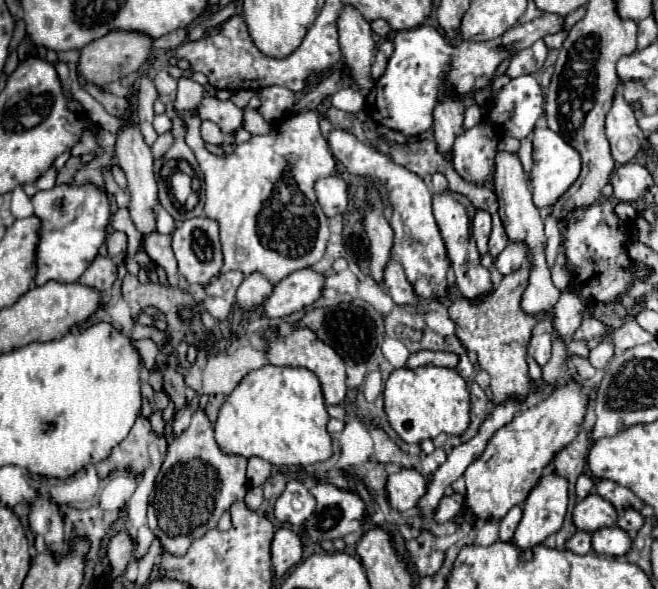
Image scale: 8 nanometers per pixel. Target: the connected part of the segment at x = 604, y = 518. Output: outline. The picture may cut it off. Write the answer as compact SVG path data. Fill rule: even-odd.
M588 494L580 500L572 512L572 520L578 530L594 532L600 528L616 526L616 508L598 494Z

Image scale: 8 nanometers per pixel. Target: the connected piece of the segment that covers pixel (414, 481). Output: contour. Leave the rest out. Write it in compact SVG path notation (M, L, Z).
M402 468L388 476L388 500L394 510L410 510L426 494L428 478L424 478L414 468Z

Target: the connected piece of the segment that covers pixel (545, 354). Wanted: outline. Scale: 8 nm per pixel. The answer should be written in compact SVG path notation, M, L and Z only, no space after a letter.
M540 334L540 336L532 336L530 344L528 344L528 354L540 364L544 366L550 356L552 356L552 334Z

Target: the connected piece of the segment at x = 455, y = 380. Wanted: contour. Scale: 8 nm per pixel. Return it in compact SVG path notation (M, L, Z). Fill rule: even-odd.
M420 366L416 370L398 368L386 380L384 410L392 430L406 444L420 444L438 434L462 434L470 422L470 394L464 378L452 368Z

